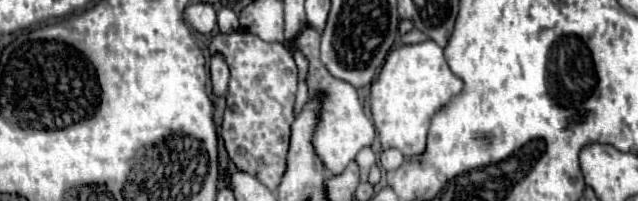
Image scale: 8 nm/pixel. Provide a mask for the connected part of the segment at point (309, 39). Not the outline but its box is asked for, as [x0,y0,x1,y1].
[294,27,374,175]

